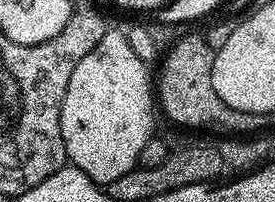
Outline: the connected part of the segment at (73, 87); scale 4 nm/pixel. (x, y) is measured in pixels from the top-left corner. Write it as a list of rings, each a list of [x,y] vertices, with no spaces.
[[[108,30],[104,34],[104,38],[100,38],[100,42],[96,42],[96,47],[90,53],[84,54],[84,58],[80,58],[80,62],[76,62],[76,70],[72,70],[72,78],[68,78],[68,90],[64,94],[64,102],[62,103],[62,113],[60,114],[60,126],[62,127],[62,137],[64,138],[64,146],[66,147],[67,161],[73,167],[80,169],[84,174],[88,174],[88,178],[92,178],[94,183],[99,186],[105,186],[116,182],[116,178],[120,178],[120,174],[128,174],[137,165],[140,158],[140,150],[144,150],[144,142],[148,142],[154,135],[154,108],[156,112],[156,92],[152,87],[151,69],[140,58],[136,58],[132,46],[128,46],[128,38],[125,31]]]

